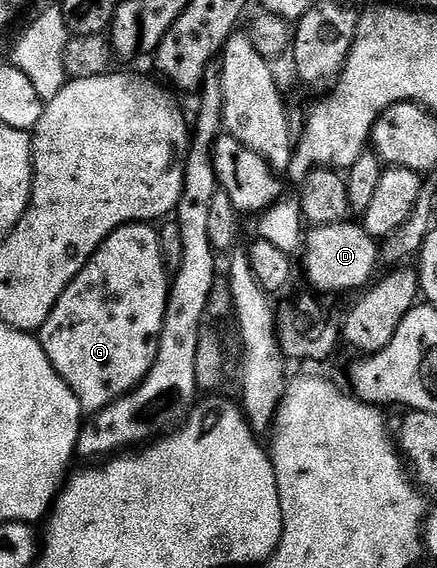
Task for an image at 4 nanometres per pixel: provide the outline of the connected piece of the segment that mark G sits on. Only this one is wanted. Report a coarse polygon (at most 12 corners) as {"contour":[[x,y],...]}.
{"contour":[[157,227],[115,230],[38,337],[85,415],[158,356]]}

